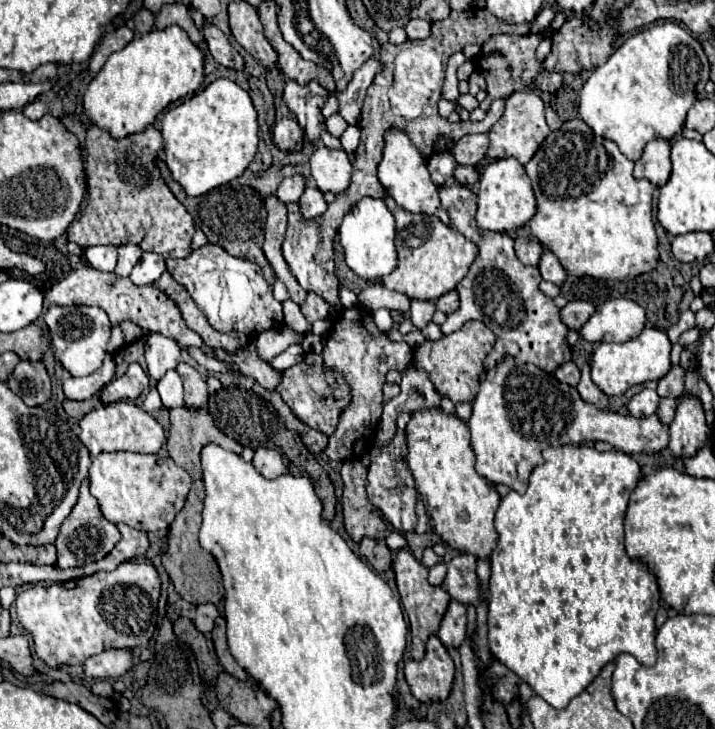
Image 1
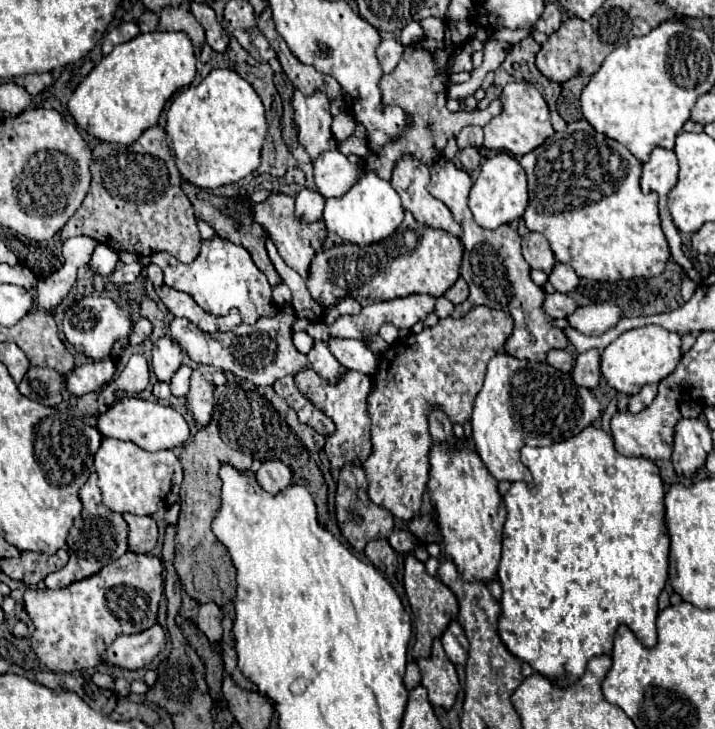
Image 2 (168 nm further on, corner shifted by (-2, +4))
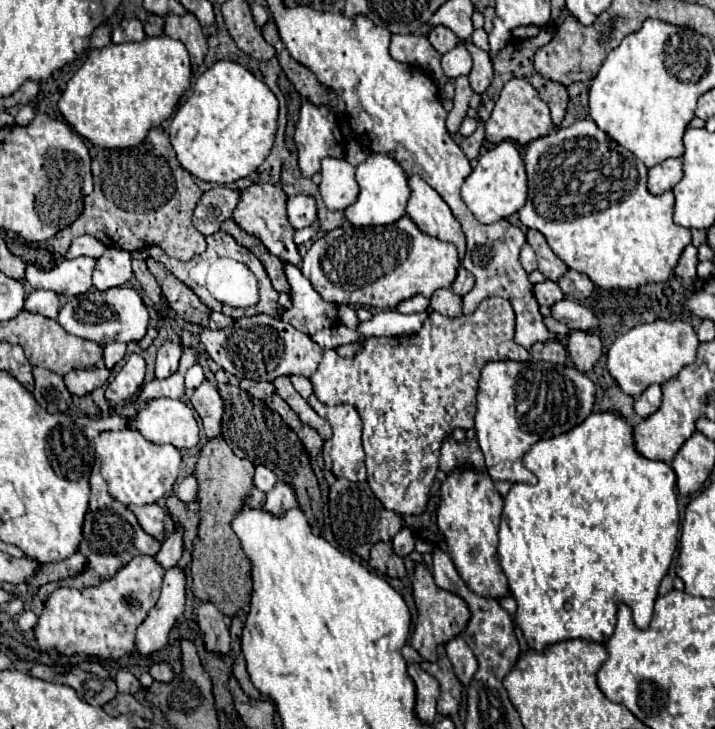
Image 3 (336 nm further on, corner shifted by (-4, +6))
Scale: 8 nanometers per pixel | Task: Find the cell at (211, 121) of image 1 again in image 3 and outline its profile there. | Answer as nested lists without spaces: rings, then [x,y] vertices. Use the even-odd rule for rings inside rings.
[[[217,61],[197,79],[191,95],[175,113],[171,127],[177,127],[177,133],[171,137],[171,145],[181,167],[191,175],[213,185],[229,185],[253,173],[269,155],[277,131],[277,111],[277,99],[263,81],[235,61]]]

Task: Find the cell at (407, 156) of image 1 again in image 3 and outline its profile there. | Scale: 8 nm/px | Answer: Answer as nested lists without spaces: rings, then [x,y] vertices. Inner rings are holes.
[[[419,175],[407,179],[411,197],[407,203],[407,215],[417,223],[417,227],[441,241],[451,241],[459,249],[459,257],[465,253],[465,235],[459,221],[453,217],[449,205],[441,195],[429,187]]]

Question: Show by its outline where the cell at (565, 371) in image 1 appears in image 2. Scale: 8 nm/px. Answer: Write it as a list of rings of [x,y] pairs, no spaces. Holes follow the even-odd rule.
[[[563,349],[549,351],[549,355],[547,355],[545,361],[547,361],[551,367],[555,367],[555,369],[559,369],[559,371],[563,371],[563,373],[569,373],[569,371],[571,371],[571,365],[573,365],[573,357],[571,357],[567,351],[563,351]]]

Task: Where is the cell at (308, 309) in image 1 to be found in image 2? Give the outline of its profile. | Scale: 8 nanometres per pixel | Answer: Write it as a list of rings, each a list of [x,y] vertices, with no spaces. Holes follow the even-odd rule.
[[[405,211],[405,219],[397,227],[397,231],[379,243],[373,243],[369,247],[341,243],[319,251],[309,267],[307,289],[311,297],[323,307],[337,305],[347,297],[365,297],[373,301],[389,301],[413,293],[441,297],[459,279],[461,257],[463,245],[457,237],[439,229],[429,229],[417,223],[409,211]]]

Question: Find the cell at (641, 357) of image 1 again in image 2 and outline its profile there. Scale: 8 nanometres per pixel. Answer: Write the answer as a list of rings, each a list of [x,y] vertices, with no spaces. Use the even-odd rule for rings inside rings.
[[[647,325],[631,329],[619,335],[601,355],[601,373],[605,381],[625,395],[637,395],[643,385],[659,383],[671,375],[681,361],[681,337],[673,331],[667,331],[657,325]]]

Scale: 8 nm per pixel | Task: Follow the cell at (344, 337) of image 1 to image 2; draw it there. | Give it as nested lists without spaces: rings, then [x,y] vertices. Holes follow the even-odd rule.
[[[305,369],[295,375],[295,383],[297,389],[335,423],[335,433],[329,435],[325,443],[325,455],[331,461],[331,465],[337,469],[347,465],[361,467],[371,453],[371,433],[369,433],[371,419],[367,413],[367,395],[371,391],[371,379],[357,371],[347,371],[341,383],[329,385],[313,369]]]

